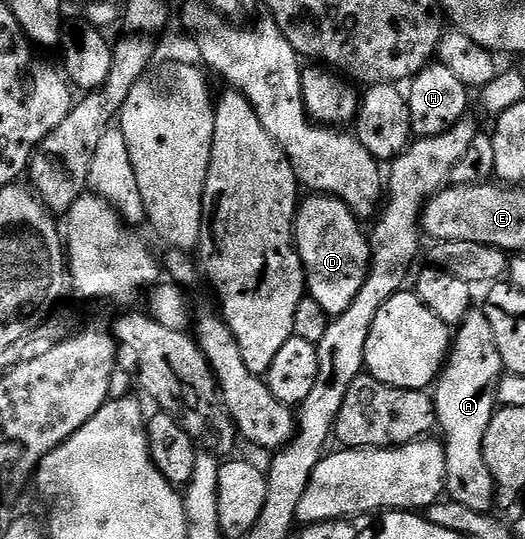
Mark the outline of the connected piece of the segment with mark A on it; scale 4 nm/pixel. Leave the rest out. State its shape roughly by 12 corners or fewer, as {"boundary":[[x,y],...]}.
{"boundary":[[484,311],[452,334],[431,396],[448,500],[495,505],[483,439],[501,356]]}

